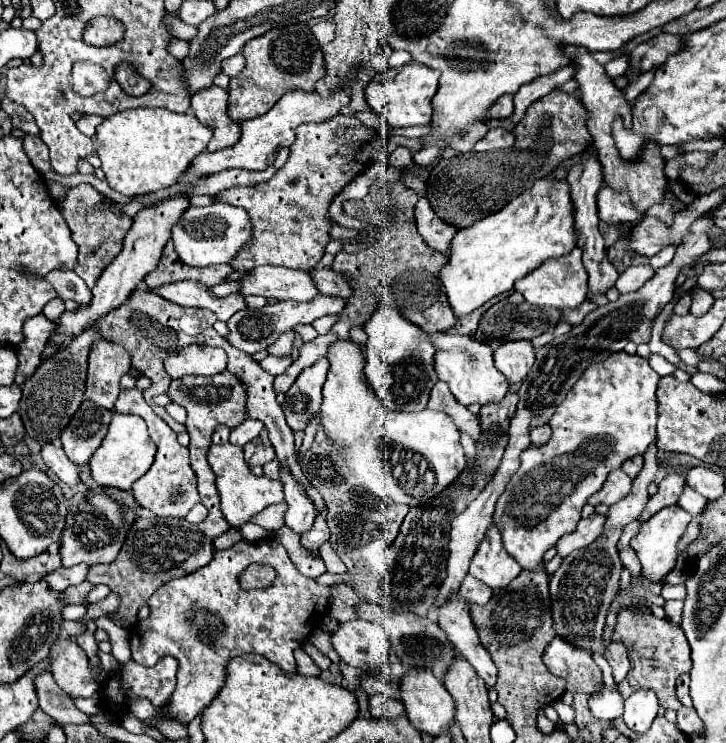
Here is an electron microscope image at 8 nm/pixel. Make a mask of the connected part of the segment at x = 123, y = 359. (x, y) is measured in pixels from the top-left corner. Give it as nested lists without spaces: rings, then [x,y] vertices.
[[[100,339],[88,357],[88,383],[86,399],[104,409],[112,409],[118,391],[120,377],[130,369],[130,355],[112,341]]]

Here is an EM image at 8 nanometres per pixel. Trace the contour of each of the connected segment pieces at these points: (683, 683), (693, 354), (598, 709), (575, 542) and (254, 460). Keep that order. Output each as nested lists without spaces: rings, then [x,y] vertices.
[[[680,675],[680,679],[678,679],[678,699],[680,699],[682,705],[692,705],[690,691],[688,691],[688,683],[690,683],[688,675]]]
[[[685,348],[678,351],[678,355],[681,361],[686,364],[687,366],[697,366],[704,357],[698,354],[696,349],[692,348]]]
[[[606,685],[600,687],[598,693],[590,697],[590,715],[594,719],[618,719],[624,713],[624,699],[618,689],[608,691]]]
[[[592,513],[588,519],[580,519],[576,531],[572,531],[572,533],[558,539],[556,553],[560,557],[566,557],[566,555],[570,555],[572,551],[576,551],[580,547],[588,547],[600,535],[600,531],[604,527],[604,519],[606,517],[598,515],[598,513]]]
[[[262,429],[258,437],[254,437],[250,443],[244,445],[244,459],[246,459],[248,467],[252,467],[252,465],[264,465],[264,463],[276,459],[274,447],[272,447],[272,443],[268,439],[266,429]]]

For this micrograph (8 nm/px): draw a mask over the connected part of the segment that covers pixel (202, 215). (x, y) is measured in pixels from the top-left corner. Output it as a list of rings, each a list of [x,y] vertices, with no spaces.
[[[216,201],[208,207],[190,207],[172,229],[172,241],[176,243],[180,259],[190,267],[230,263],[230,259],[234,259],[252,241],[252,221],[242,207],[234,207],[224,201]]]

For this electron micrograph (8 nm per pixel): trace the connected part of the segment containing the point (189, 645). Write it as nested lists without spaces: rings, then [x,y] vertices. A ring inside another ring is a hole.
[[[238,541],[226,551],[214,551],[214,557],[208,565],[202,569],[196,569],[190,575],[184,575],[180,579],[172,579],[164,583],[152,599],[148,599],[148,605],[152,609],[150,617],[144,621],[138,621],[130,631],[130,647],[132,647],[132,659],[138,663],[144,663],[146,667],[156,665],[156,661],[164,655],[172,655],[178,659],[178,685],[172,695],[172,701],[164,711],[160,713],[166,719],[176,719],[182,725],[188,725],[220,691],[226,679],[226,665],[230,659],[246,653],[258,653],[272,663],[276,663],[286,673],[296,673],[296,661],[294,661],[294,649],[304,645],[310,637],[310,633],[322,623],[328,609],[328,597],[330,587],[318,585],[314,579],[304,577],[296,565],[288,559],[286,549],[276,541]],[[250,563],[264,563],[272,565],[278,573],[274,583],[266,589],[252,589],[242,591],[238,585],[240,573]]]

